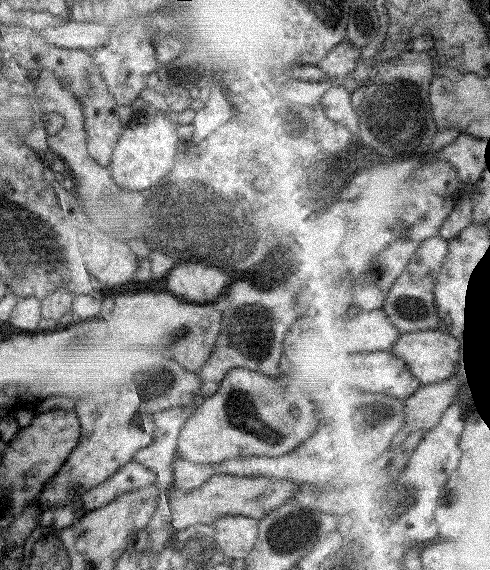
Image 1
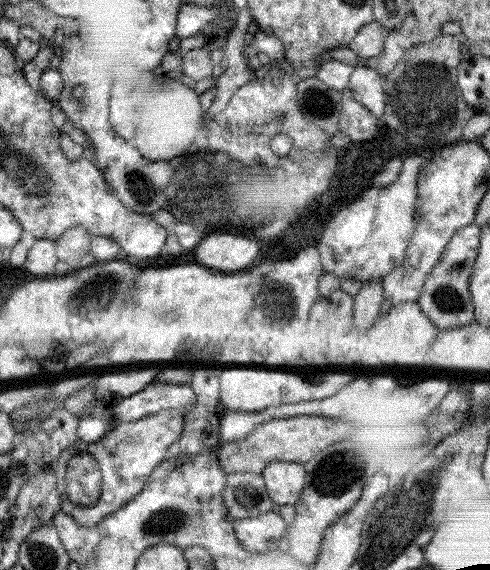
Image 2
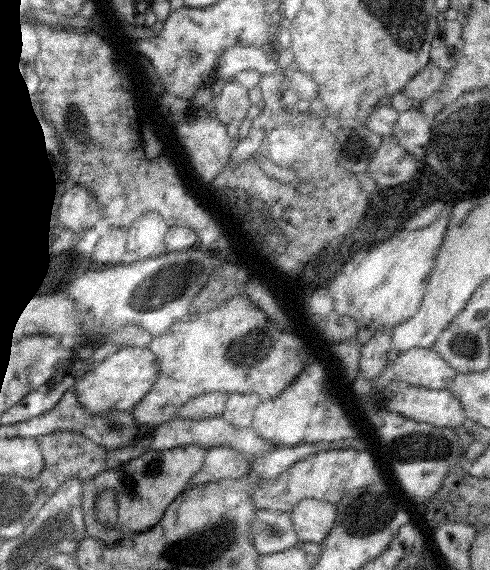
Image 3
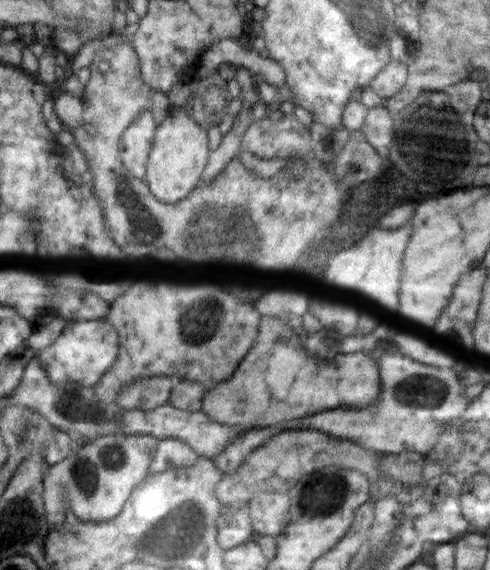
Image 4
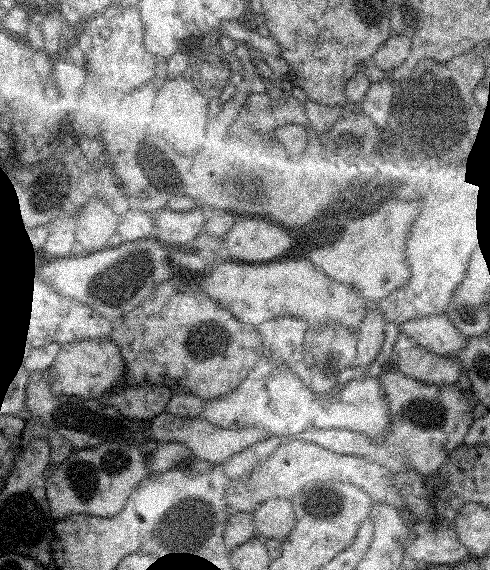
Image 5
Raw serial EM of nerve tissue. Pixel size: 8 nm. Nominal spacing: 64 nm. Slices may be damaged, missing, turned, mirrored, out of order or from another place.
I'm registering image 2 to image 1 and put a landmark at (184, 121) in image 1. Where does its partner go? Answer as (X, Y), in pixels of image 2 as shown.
(205, 86)

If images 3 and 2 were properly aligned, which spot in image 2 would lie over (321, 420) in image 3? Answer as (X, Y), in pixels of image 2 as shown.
(281, 385)

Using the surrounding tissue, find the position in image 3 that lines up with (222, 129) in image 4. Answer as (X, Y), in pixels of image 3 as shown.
(242, 131)

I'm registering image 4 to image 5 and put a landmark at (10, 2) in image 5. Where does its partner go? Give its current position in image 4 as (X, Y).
(10, 34)

